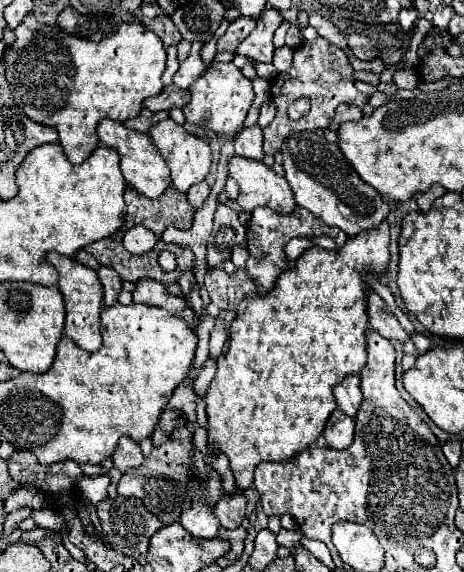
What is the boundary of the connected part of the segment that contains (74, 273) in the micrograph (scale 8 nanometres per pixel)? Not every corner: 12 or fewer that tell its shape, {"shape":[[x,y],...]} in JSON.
{"shape":[[49,252],[65,300],[65,336],[101,348],[97,272]]}

